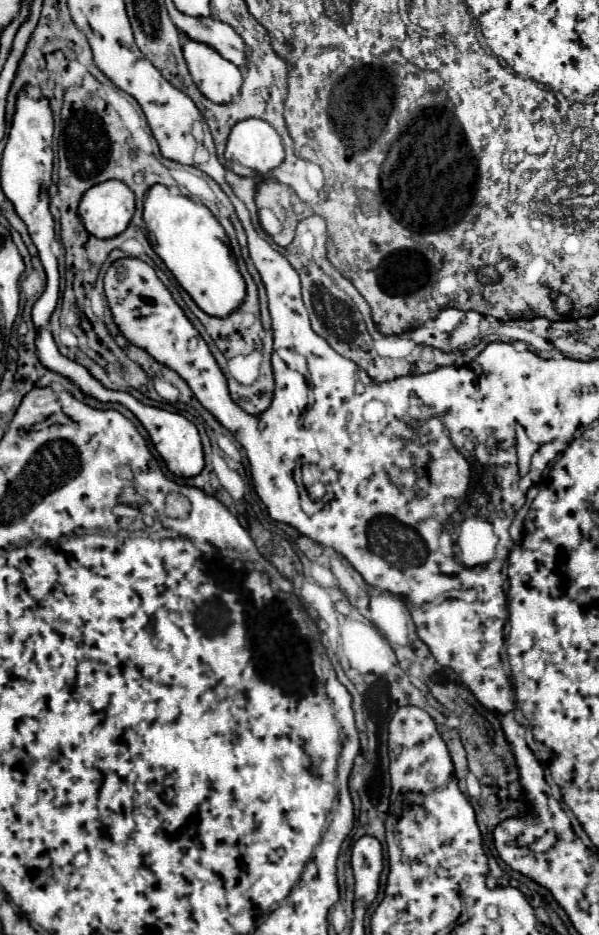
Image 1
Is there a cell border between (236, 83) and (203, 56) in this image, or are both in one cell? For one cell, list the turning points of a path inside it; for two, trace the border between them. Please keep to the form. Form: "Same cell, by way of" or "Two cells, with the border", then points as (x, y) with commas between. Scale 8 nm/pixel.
Same cell, by way of (219, 73)

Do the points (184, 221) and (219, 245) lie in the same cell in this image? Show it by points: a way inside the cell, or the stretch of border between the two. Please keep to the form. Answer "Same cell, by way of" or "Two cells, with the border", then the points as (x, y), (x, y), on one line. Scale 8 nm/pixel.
Same cell, by way of (201, 239)

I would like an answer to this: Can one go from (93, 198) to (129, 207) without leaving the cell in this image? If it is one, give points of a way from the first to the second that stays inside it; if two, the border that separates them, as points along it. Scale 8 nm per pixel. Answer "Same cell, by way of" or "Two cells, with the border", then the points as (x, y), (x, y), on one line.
Same cell, by way of (128, 204)

